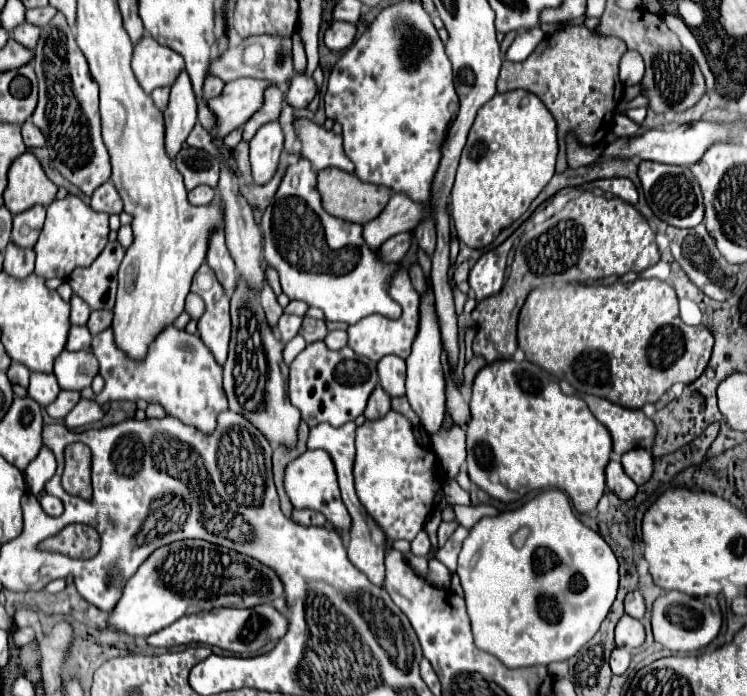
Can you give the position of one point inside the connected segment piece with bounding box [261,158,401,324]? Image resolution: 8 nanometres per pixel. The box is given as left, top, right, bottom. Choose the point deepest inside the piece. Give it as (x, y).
(301, 241)

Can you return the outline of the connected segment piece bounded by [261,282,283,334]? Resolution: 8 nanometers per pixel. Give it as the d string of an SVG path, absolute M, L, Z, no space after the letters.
M265 282L263 292L261 292L261 306L263 306L263 310L265 310L267 324L269 324L269 326L271 326L271 330L277 334L277 320L279 320L279 316L283 314L283 308L279 306L277 296L271 292L271 288L269 288L269 284L267 284L267 282Z

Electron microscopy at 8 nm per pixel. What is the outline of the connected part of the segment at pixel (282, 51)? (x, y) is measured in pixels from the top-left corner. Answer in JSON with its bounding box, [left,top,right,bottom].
[209,34,293,86]

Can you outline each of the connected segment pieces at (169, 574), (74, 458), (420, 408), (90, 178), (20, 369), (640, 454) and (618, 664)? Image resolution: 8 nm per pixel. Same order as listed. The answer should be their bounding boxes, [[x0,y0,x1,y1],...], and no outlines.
[[107,540,281,636],[61,442,91,500],[407,284,445,434],[13,12,111,196],[7,362,29,388],[621,448,653,486],[611,648,631,674]]

